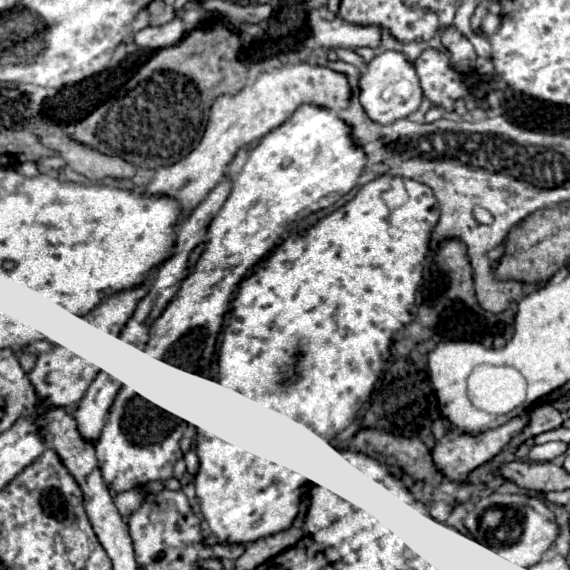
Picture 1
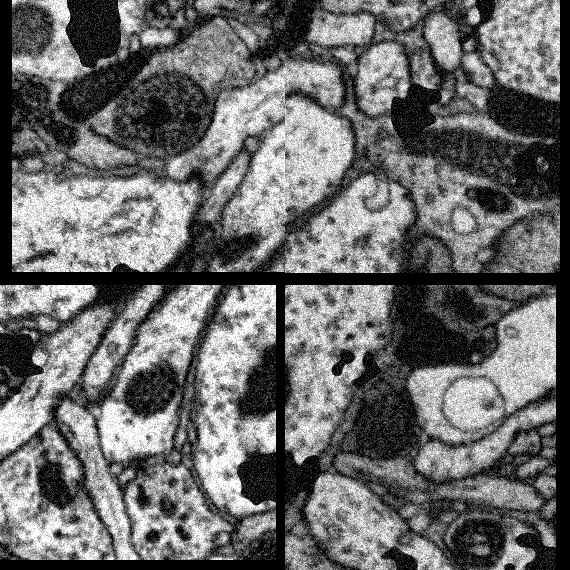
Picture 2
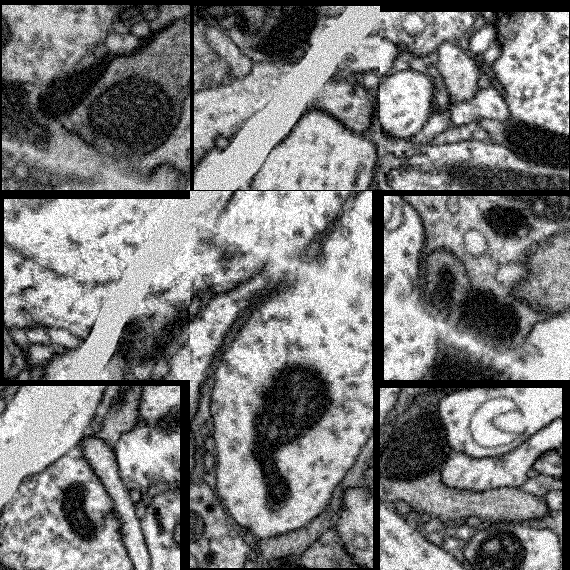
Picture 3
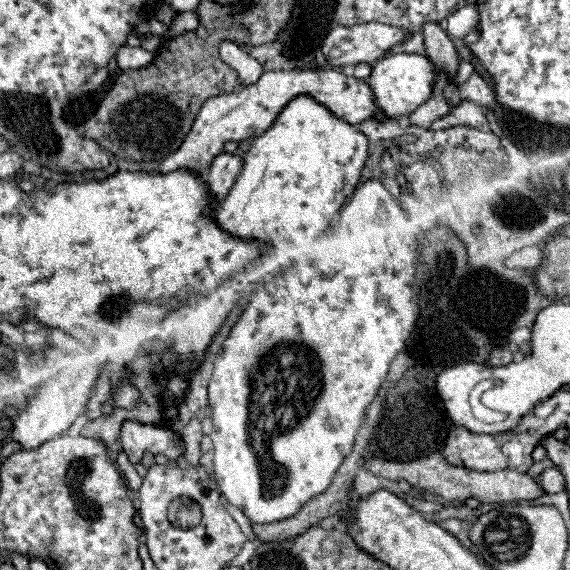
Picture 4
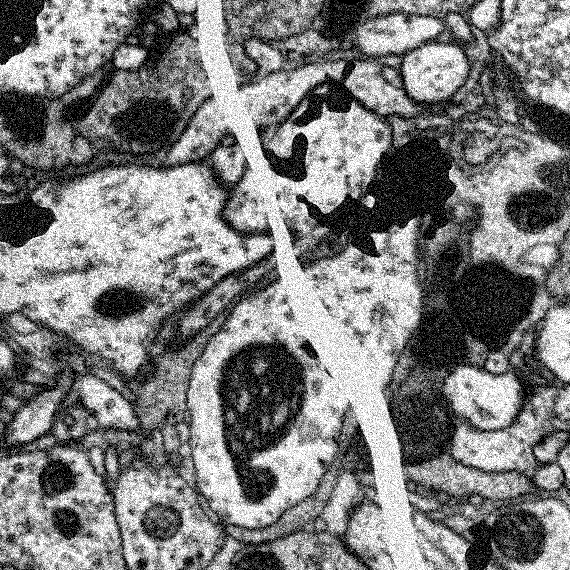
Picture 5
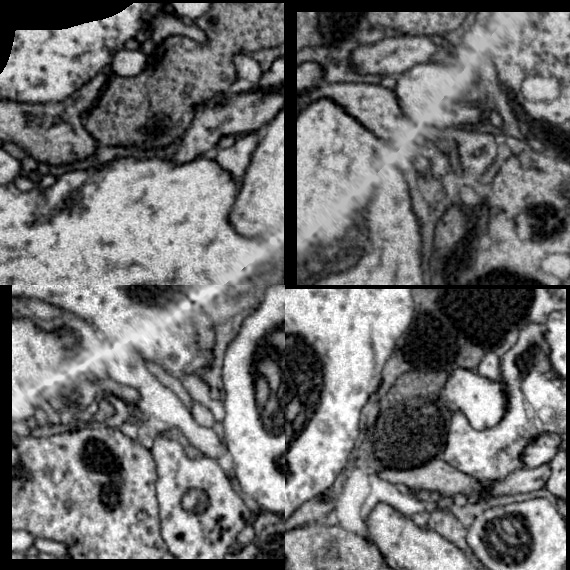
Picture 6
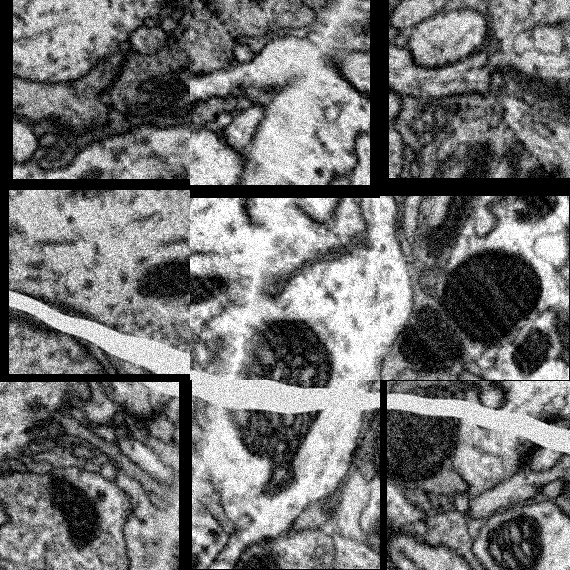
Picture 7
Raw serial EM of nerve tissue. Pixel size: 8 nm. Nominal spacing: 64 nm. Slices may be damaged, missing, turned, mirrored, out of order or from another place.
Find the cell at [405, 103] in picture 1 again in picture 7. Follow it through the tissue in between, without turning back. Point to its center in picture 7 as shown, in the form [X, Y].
[445, 38]

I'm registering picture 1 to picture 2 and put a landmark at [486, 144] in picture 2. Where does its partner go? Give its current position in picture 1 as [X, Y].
[503, 144]

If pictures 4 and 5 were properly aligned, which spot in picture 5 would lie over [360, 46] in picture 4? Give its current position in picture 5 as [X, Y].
[385, 37]

